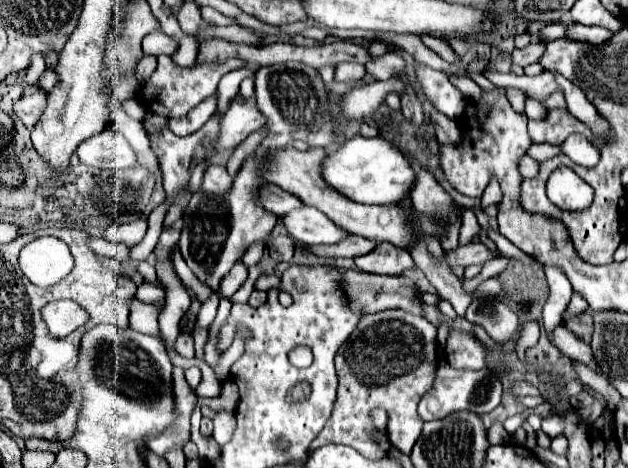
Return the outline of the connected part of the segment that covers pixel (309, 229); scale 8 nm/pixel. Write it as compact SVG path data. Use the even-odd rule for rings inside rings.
M304 206L298 208L286 216L282 216L286 230L292 238L308 244L308 246L318 246L318 244L338 244L340 240L348 238L350 232L334 224L326 214L322 214L316 208Z

